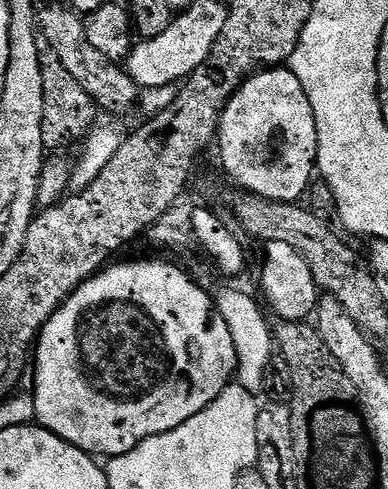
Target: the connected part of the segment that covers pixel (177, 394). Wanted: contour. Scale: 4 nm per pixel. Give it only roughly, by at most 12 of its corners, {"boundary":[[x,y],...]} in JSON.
{"boundary":[[183,270],[88,277],[35,342],[36,424],[97,459],[237,372]]}

